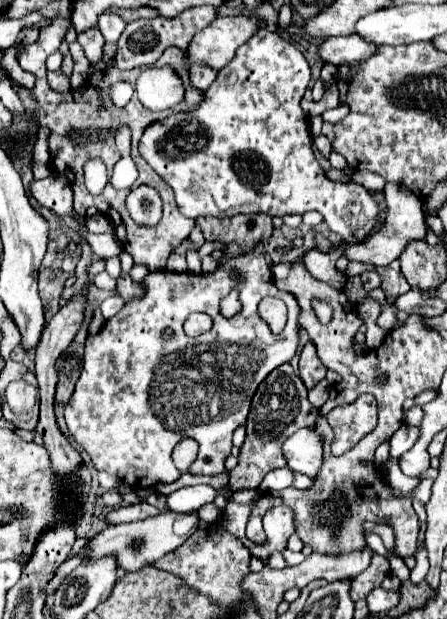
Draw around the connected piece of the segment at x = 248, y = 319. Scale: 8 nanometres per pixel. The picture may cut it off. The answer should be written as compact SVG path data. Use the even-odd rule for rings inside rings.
M253 250L253 252L249 252L249 254L241 254L241 258L235 258L235 262L225 262L225 260L221 260L221 264L223 264L225 268L219 268L219 270L215 270L215 272L211 272L211 274L193 274L193 272L183 272L183 274L151 272L151 274L143 280L143 284L147 286L145 298L143 298L143 300L135 300L135 302L127 302L127 304L123 306L123 310L121 310L119 314L115 314L113 318L109 318L109 320L103 324L103 328L101 328L95 336L87 336L87 340L85 340L83 370L81 370L81 376L79 376L79 380L77 380L77 384L75 384L73 396L71 396L69 404L65 406L67 430L71 432L73 440L91 456L91 460L93 460L93 464L95 464L97 470L103 470L103 472L107 472L107 474L117 476L123 484L127 484L127 486L131 486L131 488L149 488L149 486L157 486L159 482L161 482L161 484L171 484L171 482L175 482L175 480L179 478L179 470L175 468L175 464L173 464L173 460L171 460L171 450L173 450L173 446L175 446L183 436L191 436L191 438L195 438L195 440L199 442L199 454L197 454L197 460L191 464L189 472L191 472L191 474L221 474L221 472L225 470L225 460L227 460L227 456L231 454L231 448L233 448L231 436L233 436L233 432L235 432L237 426L245 424L247 414L249 414L249 404L251 404L251 398L253 398L257 386L261 384L261 380L263 380L271 370L275 370L277 366L289 362L289 360L295 356L295 352L297 352L297 346L299 346L299 326L297 326L299 302L297 302L297 298L295 298L291 292L277 290L277 286L275 286L273 280L271 280L271 268L269 268L265 256L263 256L261 252L255 252L255 250ZM229 266L235 266L235 268L239 268L239 270L245 274L245 284L241 286L241 292L239 292L241 312L235 314L235 316L231 316L231 318L225 318L225 316L221 314L221 306L219 306L219 304L221 304L221 300L223 300L223 298L229 294L229 290L231 290L231 278L229 278L229 272L227 272ZM265 296L281 298L281 300L287 304L287 310L289 310L287 316L289 316L289 320L287 320L287 326L285 326L285 330L283 330L281 334L273 334L273 332L269 330L267 322L265 322L265 320L259 316L259 312L257 312L257 306L259 306L259 302L261 302ZM191 312L207 312L207 314L213 318L213 328L211 328L207 334L201 334L201 336L197 336L197 338L185 336L185 332L183 332L183 322L187 320L187 316L189 316ZM165 328L173 328L173 330L175 330L175 338L173 338L173 340L163 340L163 338L161 338L161 334L163 334ZM223 342L237 344L237 346L241 346L241 348L223 348Z

